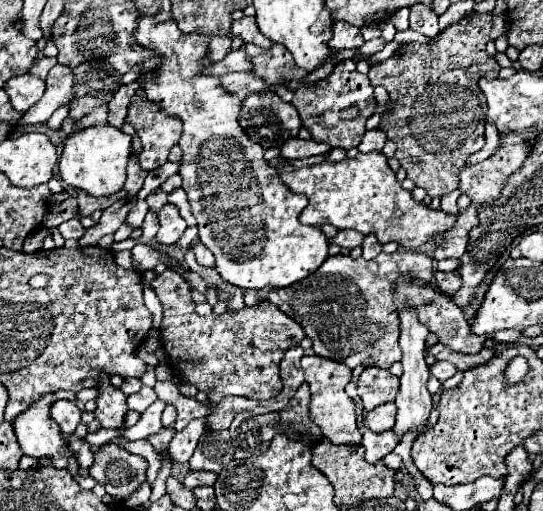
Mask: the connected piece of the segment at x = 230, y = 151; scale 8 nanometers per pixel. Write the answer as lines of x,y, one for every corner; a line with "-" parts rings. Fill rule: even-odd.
141,17
135,29
135,39
139,41
139,45
159,53
163,61
147,73
129,71
121,77
121,83
126,85
136,80
142,81
149,101
159,103
165,109
165,113
181,119
183,133
179,145
183,149
183,159
179,175
183,177
183,189
189,197
191,213
197,219
199,241
215,255
215,269
219,271
219,275
241,289
279,289
289,287
295,281
301,281
313,271
317,271
327,259
329,241
319,227
299,223
297,217
307,205
307,197
291,193
285,187
277,171
263,159
263,147
259,143
253,143
239,127
237,115
241,111
241,101
223,91
223,87
219,87
217,77
199,75
199,71
209,65
209,61
205,61
209,37
199,33
185,35
183,31
179,31
173,17
165,23
155,23
155,19
151,17

